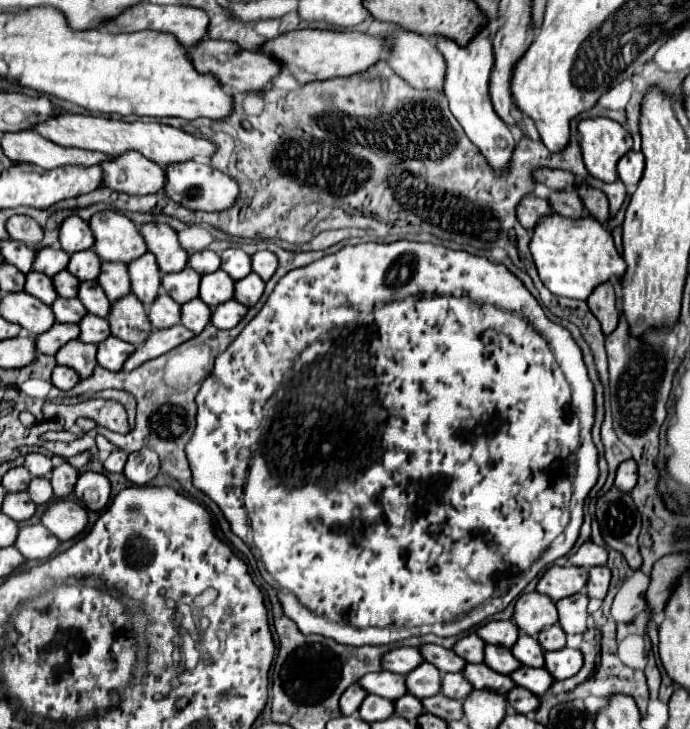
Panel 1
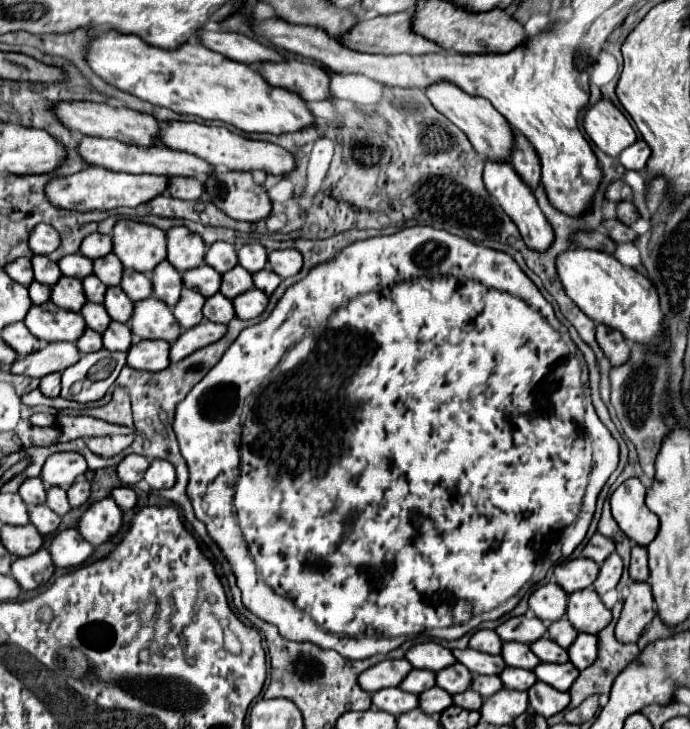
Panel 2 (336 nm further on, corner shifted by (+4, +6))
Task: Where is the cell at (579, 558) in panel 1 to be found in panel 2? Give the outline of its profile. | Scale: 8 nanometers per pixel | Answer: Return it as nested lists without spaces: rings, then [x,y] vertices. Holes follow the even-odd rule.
[[[595,533],[595,535],[589,539],[589,543],[585,545],[583,555],[601,565],[613,551],[615,551],[615,543],[613,543],[609,537],[603,537],[601,533]]]

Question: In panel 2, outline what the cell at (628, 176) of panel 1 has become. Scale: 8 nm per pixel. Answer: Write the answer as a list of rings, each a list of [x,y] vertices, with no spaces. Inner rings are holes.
[[[639,139],[637,143],[633,143],[629,149],[623,149],[623,153],[619,155],[619,161],[625,169],[633,169],[633,171],[641,171],[647,165],[647,159],[651,155],[649,145]]]

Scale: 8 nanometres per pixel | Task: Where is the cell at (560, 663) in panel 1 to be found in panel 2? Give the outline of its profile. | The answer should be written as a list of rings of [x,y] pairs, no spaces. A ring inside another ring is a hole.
[[[579,633],[579,637],[573,641],[573,645],[569,647],[569,661],[577,667],[577,669],[585,669],[589,667],[595,659],[597,659],[597,635],[591,633]]]

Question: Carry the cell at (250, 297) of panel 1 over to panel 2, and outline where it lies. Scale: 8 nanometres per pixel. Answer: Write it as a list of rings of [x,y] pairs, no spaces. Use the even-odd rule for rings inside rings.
[[[263,269],[263,271],[257,271],[253,275],[253,281],[255,281],[257,289],[261,289],[265,295],[271,295],[279,287],[281,277],[277,273],[273,273],[271,269]]]

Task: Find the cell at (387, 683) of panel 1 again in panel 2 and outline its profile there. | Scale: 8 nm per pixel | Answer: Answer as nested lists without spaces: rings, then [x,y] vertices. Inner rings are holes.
[[[413,669],[413,673],[409,673],[405,677],[405,681],[399,685],[403,691],[411,691],[411,693],[423,693],[425,689],[435,687],[435,673],[427,671],[427,669]]]

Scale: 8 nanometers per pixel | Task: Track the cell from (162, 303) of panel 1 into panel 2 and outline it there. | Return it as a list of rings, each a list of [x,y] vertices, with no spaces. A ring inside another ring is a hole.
[[[183,289],[181,293],[181,301],[173,307],[173,315],[177,317],[179,325],[183,329],[191,329],[193,325],[205,321],[201,309],[203,309],[203,303],[205,303],[205,297],[193,289]]]

